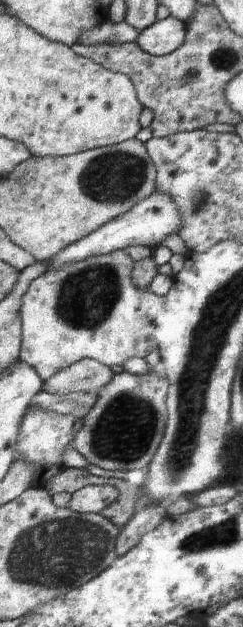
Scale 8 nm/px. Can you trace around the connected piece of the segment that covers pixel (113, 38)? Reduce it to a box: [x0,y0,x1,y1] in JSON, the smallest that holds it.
[78,21,139,45]

